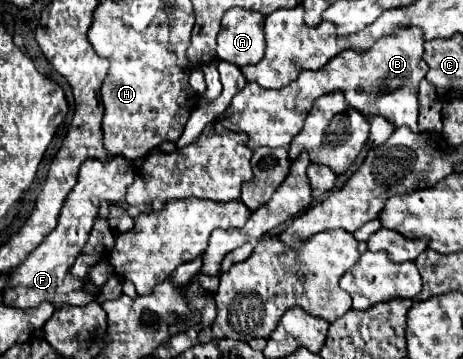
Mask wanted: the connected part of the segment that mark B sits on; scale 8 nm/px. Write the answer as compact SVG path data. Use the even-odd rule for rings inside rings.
M405 28L403 32L395 32L395 36L377 40L363 54L347 50L335 56L317 72L301 72L299 78L293 80L287 88L263 90L257 84L249 82L241 92L233 96L229 108L219 116L219 122L231 132L245 132L249 136L247 146L251 150L259 146L287 148L293 136L299 134L299 128L303 128L303 120L313 102L323 94L343 92L347 106L359 110L365 118L383 116L393 122L395 128L409 126L413 132L419 132L417 90L419 82L427 74L427 64L421 58L423 44L425 40L419 36L419 32L415 32L415 28Z

